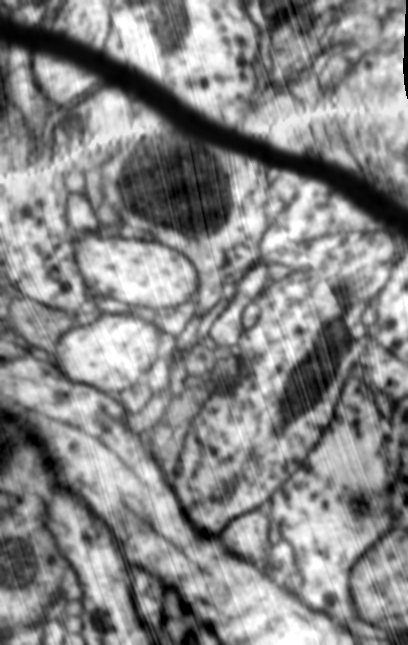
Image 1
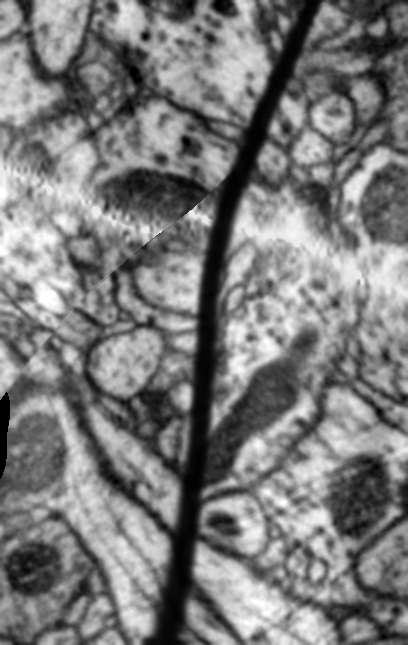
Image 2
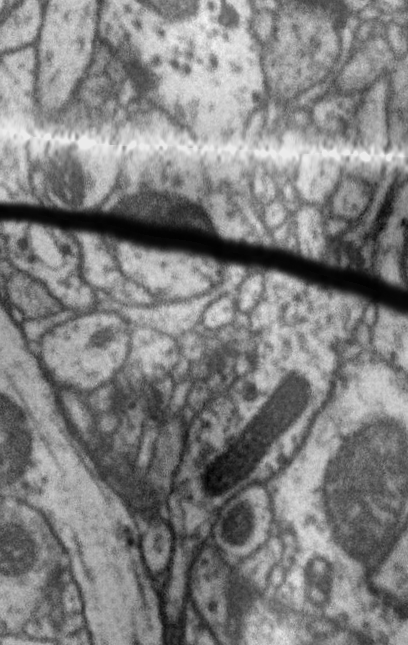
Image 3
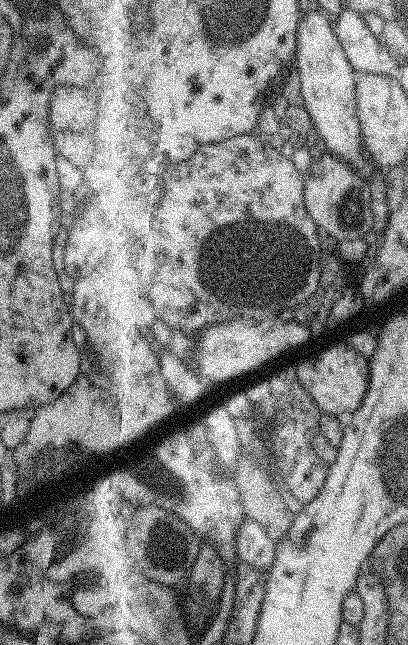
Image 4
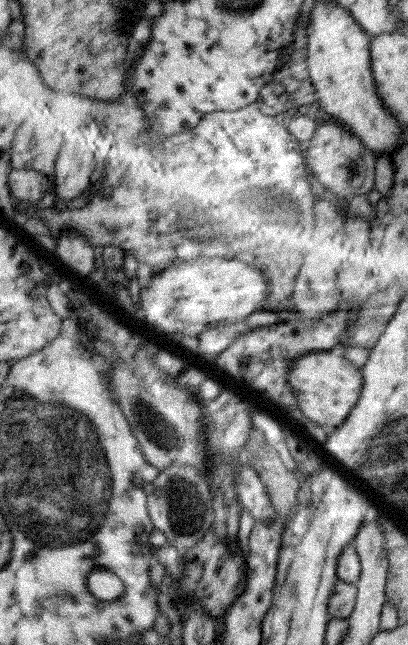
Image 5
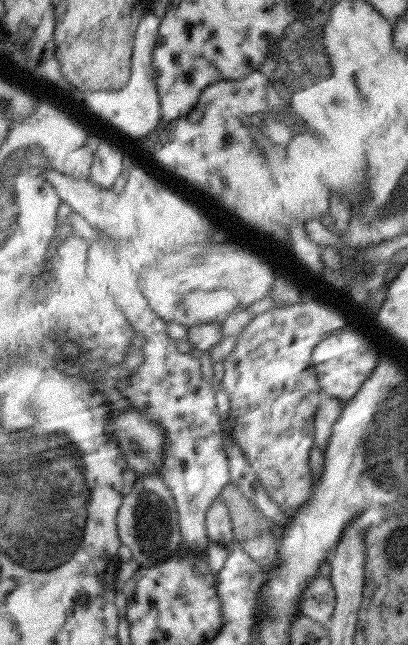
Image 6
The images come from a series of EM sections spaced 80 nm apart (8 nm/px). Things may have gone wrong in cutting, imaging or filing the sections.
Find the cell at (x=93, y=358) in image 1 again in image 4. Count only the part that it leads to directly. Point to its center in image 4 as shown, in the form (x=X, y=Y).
(x=333, y=378)

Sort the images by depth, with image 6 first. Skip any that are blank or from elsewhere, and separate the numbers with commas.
6, 5, 4, 3, 2, 1

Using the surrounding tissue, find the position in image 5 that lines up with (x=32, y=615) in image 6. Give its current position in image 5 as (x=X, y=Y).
(x=34, y=592)

